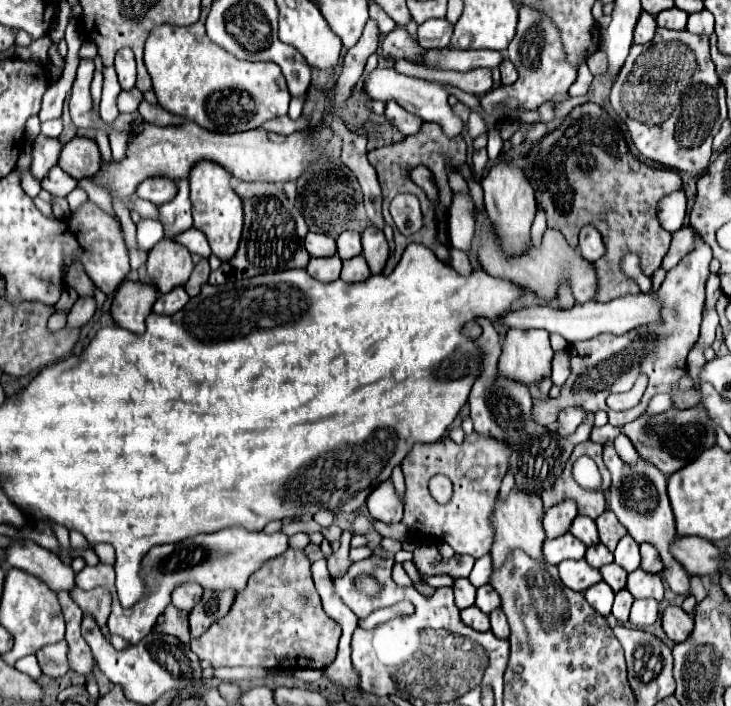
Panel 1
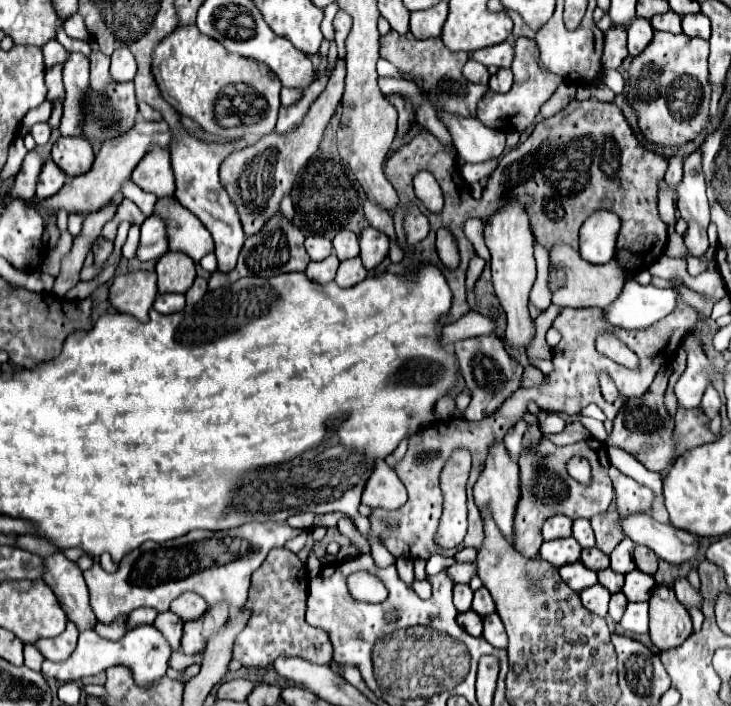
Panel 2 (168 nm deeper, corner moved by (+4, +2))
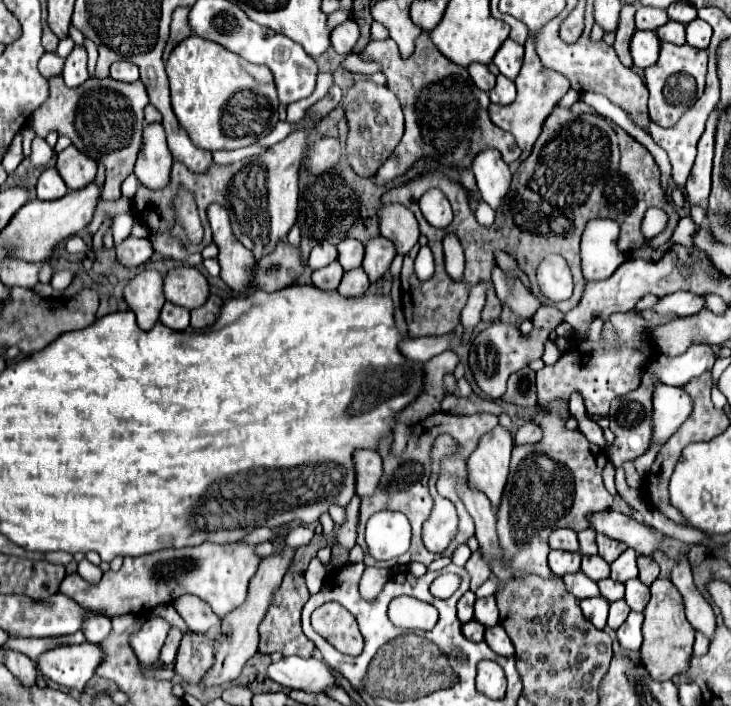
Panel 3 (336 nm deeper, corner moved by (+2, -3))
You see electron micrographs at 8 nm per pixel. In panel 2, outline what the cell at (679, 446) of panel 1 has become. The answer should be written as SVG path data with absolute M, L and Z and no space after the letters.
M671 365L661 367L655 375L649 391L643 397L629 397L621 411L613 421L613 431L607 435L605 443L609 447L619 447L633 455L639 463L643 463L651 471L661 471L669 467L673 455L673 417L665 411L663 395L665 395L665 369L673 369Z

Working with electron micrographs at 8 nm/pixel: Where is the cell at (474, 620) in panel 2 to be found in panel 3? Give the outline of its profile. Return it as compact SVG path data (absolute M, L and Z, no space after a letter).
M469 620L469 622L465 622L465 624L461 626L461 630L463 630L463 636L465 636L467 640L471 640L471 642L481 642L481 640L483 640L483 632L485 632L485 626L479 624L477 620Z

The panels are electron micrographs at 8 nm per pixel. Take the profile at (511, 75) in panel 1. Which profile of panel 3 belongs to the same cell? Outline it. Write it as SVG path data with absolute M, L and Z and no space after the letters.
M499 74L497 76L497 84L489 92L489 96L491 96L491 102L495 102L495 104L503 104L503 106L511 104L515 100L515 84L509 78Z

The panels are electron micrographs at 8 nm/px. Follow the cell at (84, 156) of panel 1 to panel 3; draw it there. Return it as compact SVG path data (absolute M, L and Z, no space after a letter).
M73 144L67 146L57 154L57 170L67 184L69 190L83 188L83 184L89 184L95 180L97 174L97 162L89 158L87 154L79 152Z

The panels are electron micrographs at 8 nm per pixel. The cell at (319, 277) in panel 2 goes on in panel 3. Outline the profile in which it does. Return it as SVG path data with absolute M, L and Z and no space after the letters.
M335 260L329 266L315 270L311 274L311 282L313 282L313 286L317 286L321 290L335 290L339 286L339 282L341 282L341 276L343 276L343 268Z

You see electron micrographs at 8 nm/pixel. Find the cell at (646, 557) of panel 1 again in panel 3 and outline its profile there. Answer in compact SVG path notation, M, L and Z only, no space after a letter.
M637 556L637 566L639 566L639 580L651 586L653 580L659 576L659 564L651 556Z

